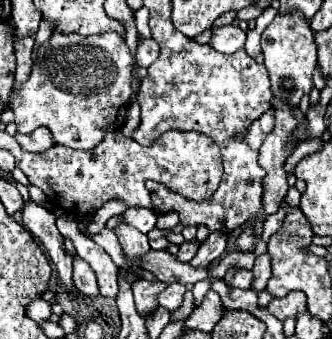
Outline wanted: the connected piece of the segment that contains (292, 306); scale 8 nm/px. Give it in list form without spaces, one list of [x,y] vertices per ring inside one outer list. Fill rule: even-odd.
[[[289,292],[287,296],[283,298],[273,298],[267,306],[267,310],[279,318],[279,320],[285,320],[285,318],[291,318],[291,316],[297,316],[301,312],[307,310],[307,296],[303,292]]]

